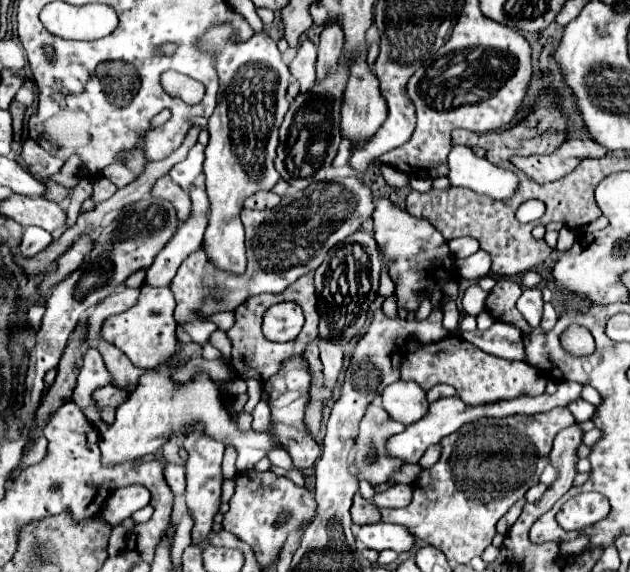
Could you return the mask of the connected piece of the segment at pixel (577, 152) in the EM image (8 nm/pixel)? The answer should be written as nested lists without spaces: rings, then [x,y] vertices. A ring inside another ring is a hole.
[[[569,139],[561,143],[551,155],[531,155],[531,157],[515,157],[513,165],[527,173],[537,183],[549,183],[561,179],[571,173],[583,159],[587,157],[603,157],[607,153],[605,147],[595,143],[593,139]]]

